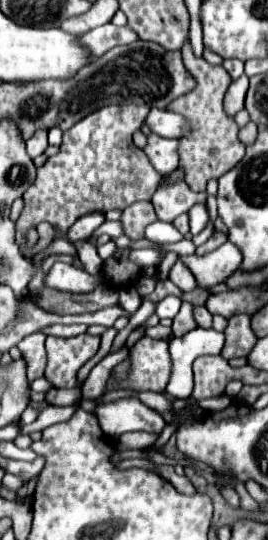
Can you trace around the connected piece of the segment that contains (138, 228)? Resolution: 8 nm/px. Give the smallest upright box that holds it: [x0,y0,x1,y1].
[121,201,157,239]

